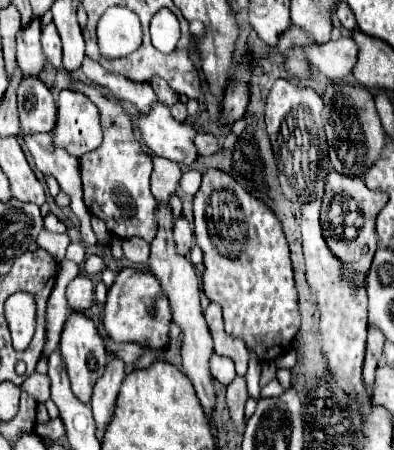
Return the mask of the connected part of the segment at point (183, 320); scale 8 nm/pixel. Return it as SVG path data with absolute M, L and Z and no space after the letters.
M158 206L156 214L158 214L158 234L156 234L154 242L150 244L148 266L158 276L158 280L162 282L162 288L170 298L174 322L182 328L182 340L184 340L184 344L182 344L182 366L184 366L184 374L192 380L194 390L196 390L196 394L202 402L204 412L214 414L214 410L216 410L216 388L212 384L212 374L210 374L210 366L208 366L208 360L214 354L214 342L212 342L212 336L206 328L204 314L202 314L202 308L200 308L198 276L196 276L194 266L186 260L186 256L180 256L174 250L172 210L166 208L166 206Z

